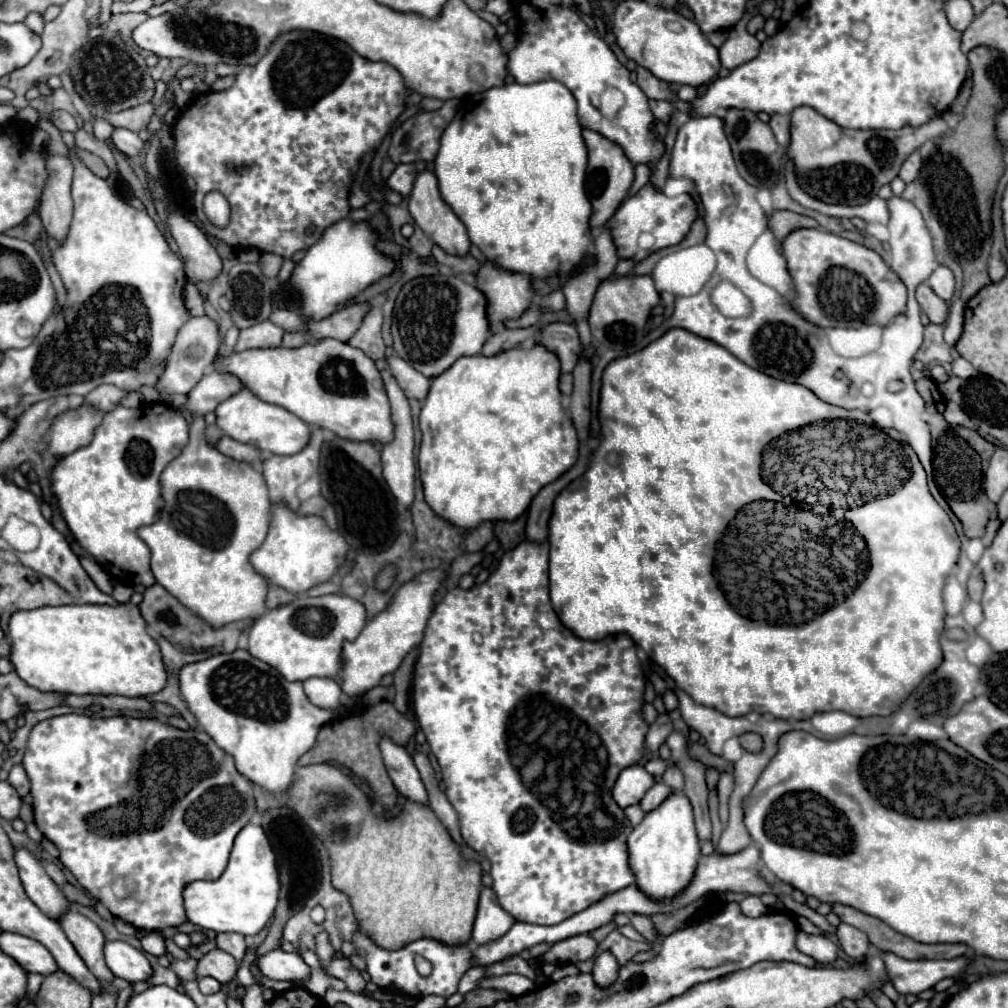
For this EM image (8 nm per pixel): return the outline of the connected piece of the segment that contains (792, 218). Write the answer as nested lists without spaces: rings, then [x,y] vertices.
[[[774,211],[768,221],[770,221],[770,231],[778,239],[788,237],[788,233],[802,229],[802,227],[814,227],[814,229],[818,227],[816,219],[810,219],[810,217],[804,217],[798,213],[790,213],[790,211]]]

